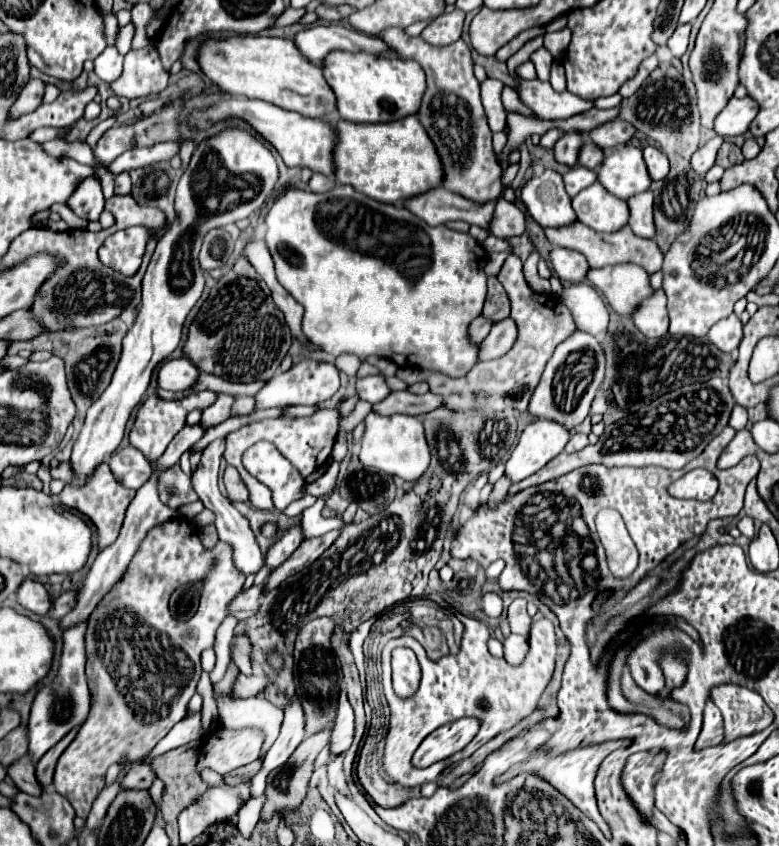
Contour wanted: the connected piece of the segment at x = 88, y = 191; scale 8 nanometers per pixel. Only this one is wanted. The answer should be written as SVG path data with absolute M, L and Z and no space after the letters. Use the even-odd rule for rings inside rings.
M86 178L86 182L78 184L78 190L74 190L74 196L66 200L70 210L84 218L84 220L98 220L100 212L104 210L104 196L98 178Z

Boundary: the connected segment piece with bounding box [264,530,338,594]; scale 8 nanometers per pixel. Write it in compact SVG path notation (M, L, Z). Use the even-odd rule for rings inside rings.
M332 530L332 532L324 534L322 538L304 540L304 542L298 546L298 550L294 550L294 554L292 554L286 562L282 562L278 568L274 568L274 570L266 576L266 580L264 580L264 594L270 592L274 586L282 584L288 576L292 576L292 574L300 572L302 568L310 566L316 558L320 558L320 554L336 540L336 536L338 536L338 530Z

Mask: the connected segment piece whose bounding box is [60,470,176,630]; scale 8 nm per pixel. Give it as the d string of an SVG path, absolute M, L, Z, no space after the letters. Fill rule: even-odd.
M154 470L154 476L136 492L134 500L130 502L130 506L128 506L128 510L126 510L124 524L122 524L122 528L120 528L120 534L118 534L116 542L98 552L98 556L96 556L96 560L94 560L94 564L92 564L92 568L90 568L90 572L88 572L84 584L80 586L80 594L78 594L78 604L76 604L76 608L74 608L70 614L66 614L66 616L62 618L62 622L60 622L64 630L70 628L70 626L74 626L74 624L78 624L78 622L84 620L84 618L88 618L90 612L96 608L96 604L104 598L104 594L118 582L118 578L122 578L122 572L126 572L126 566L128 566L130 560L134 558L134 554L136 554L138 546L142 544L142 538L146 538L148 530L154 528L154 526L158 526L158 524L162 524L162 522L168 522L170 518L176 516L176 510L164 506L164 504L158 500L156 482L158 482L158 470Z

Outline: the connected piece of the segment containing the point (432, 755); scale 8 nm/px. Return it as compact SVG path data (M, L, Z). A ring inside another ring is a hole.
M462 718L458 722L446 724L430 733L412 756L414 768L432 766L434 762L446 760L460 752L480 730L478 718Z

